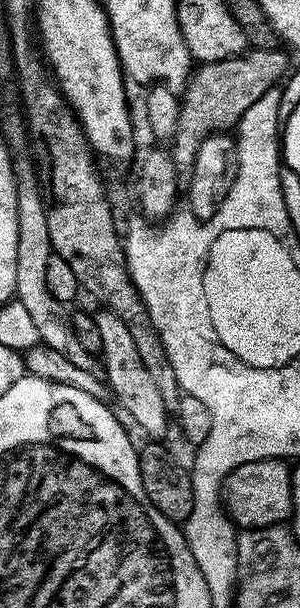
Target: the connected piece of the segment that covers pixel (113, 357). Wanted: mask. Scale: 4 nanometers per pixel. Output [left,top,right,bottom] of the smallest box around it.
[95,309,169,441]

